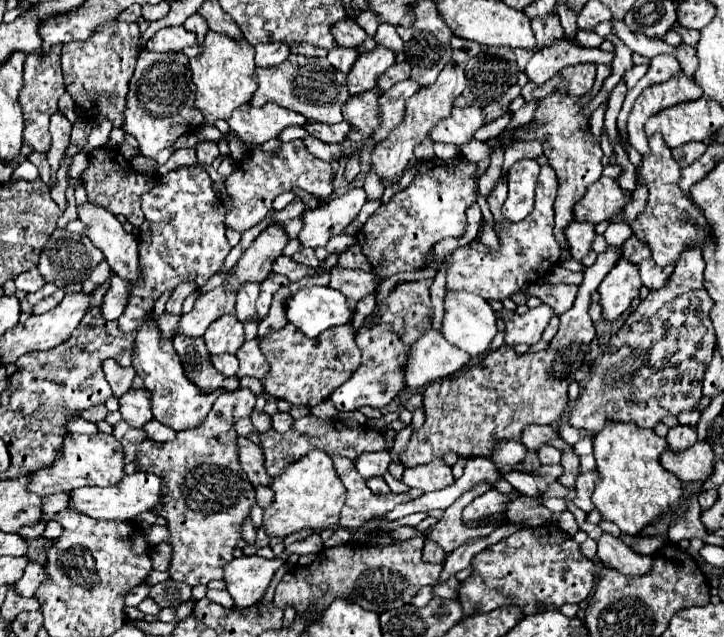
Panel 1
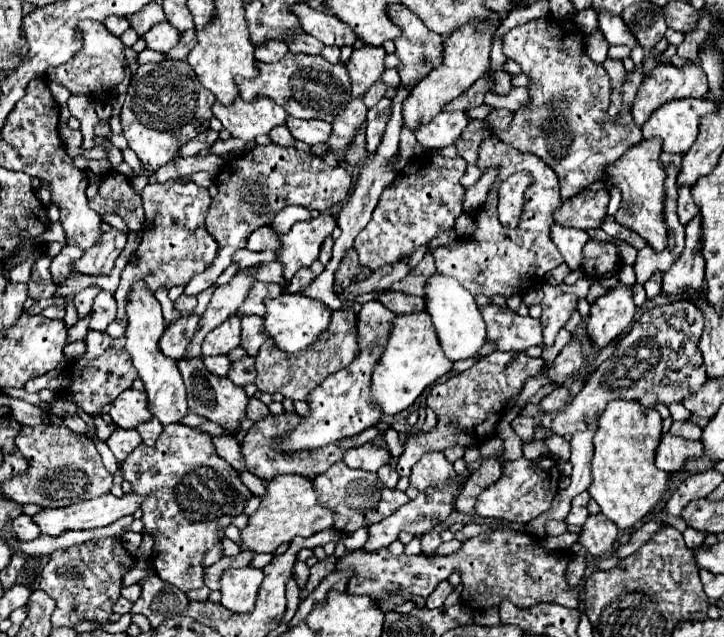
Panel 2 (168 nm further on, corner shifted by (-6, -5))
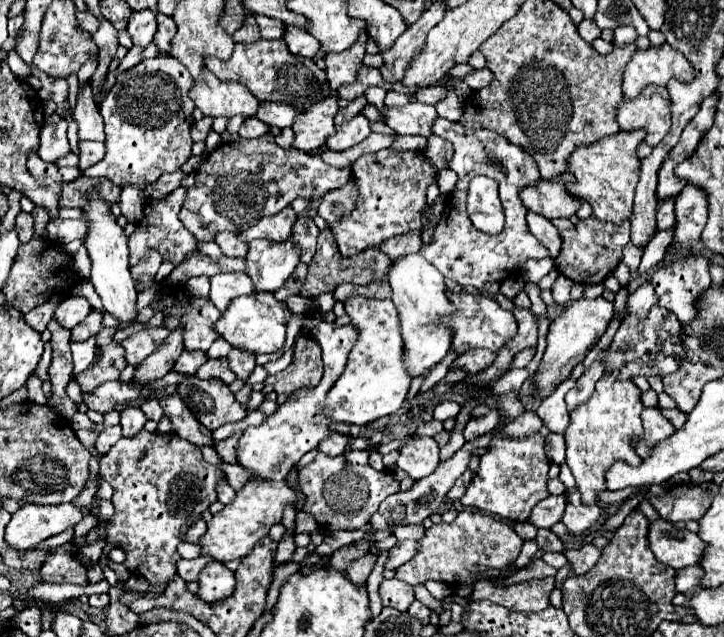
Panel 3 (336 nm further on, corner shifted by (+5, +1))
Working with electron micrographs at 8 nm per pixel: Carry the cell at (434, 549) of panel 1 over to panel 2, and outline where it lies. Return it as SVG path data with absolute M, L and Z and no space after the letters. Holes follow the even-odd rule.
M436 531L426 533L426 535L422 537L422 553L426 553L426 555L434 555L436 549L440 547L440 543L442 543L442 539L440 539L440 535L438 535Z

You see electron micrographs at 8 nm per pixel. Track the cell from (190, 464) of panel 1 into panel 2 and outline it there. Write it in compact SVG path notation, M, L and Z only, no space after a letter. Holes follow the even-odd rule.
M176 423L172 427L164 427L164 435L160 435L160 443L154 447L138 445L136 451L124 461L122 465L124 481L132 485L132 491L146 495L144 507L142 507L142 521L144 521L144 533L154 535L154 553L152 563L160 579L166 583L186 591L200 589L204 585L204 571L206 567L214 565L222 559L222 539L224 529L232 523L232 519L240 513L244 513L244 505L252 497L250 489L240 481L240 475L236 469L232 469L214 449L212 435Z

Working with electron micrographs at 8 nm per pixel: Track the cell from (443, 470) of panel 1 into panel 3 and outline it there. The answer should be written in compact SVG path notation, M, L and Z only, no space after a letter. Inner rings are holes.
M409 435L399 453L401 455L397 459L397 467L403 469L415 481L425 475L431 475L439 465L439 447L433 437Z

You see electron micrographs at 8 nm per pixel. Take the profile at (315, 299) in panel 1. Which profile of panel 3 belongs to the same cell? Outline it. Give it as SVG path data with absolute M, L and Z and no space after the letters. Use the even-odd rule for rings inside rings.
M251 293L237 297L231 301L229 309L219 317L219 321L213 325L213 329L223 337L229 345L249 351L253 355L261 353L273 353L283 347L285 343L285 323L291 317L285 303L277 301L271 293Z

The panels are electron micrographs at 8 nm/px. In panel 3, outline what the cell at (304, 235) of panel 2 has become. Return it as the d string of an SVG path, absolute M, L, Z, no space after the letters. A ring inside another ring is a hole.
M251 241L245 257L245 273L253 281L255 291L277 291L295 271L299 257L291 241L277 245L273 241Z

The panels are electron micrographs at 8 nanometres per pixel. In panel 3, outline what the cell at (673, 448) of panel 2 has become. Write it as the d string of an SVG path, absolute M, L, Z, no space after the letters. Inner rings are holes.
M645 407L641 413L641 419L643 419L643 433L633 437L631 445L639 457L647 457L649 449L657 441L663 441L665 437L669 437L675 431L675 427L655 407Z

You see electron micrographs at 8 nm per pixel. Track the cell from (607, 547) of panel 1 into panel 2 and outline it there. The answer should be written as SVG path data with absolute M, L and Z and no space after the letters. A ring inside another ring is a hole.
M590 515L582 525L582 535L578 539L594 557L610 557L618 547L618 527L604 515Z

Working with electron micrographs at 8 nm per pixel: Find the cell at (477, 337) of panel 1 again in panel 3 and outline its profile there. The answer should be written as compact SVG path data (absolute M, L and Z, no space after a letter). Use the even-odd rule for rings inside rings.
M409 253L393 259L387 281L391 285L391 301L401 323L405 371L409 377L421 377L447 355L451 345L451 333L441 325L441 317L449 317L449 313L453 313L453 305L445 295L443 275L421 253Z

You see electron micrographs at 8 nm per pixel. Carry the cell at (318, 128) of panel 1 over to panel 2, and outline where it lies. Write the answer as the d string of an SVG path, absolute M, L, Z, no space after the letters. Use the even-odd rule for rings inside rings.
M288 119L286 127L290 129L290 133L302 141L302 143L308 143L308 145L318 145L318 143L324 143L328 141L328 135L332 135L332 125L330 123L324 123L324 121L318 121L318 119L312 119L312 121L300 121L300 119Z

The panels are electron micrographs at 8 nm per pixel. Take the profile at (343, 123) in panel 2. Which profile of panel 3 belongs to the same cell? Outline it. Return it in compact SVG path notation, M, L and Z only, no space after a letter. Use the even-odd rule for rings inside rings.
M331 95L323 101L319 101L317 105L311 105L307 111L299 113L293 121L293 131L295 131L295 139L291 143L293 149L301 149L301 151L317 151L319 147L323 147L325 137L329 137L329 133L333 133L333 117L337 113L337 97Z

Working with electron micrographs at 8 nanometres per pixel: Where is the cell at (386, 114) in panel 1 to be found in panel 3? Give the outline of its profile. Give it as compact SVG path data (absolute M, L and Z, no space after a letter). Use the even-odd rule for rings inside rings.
M359 113L351 121L347 121L343 125L335 125L335 133L327 137L325 149L327 151L345 151L345 149L351 149L357 143L361 143L369 133L371 133L369 119L365 119Z

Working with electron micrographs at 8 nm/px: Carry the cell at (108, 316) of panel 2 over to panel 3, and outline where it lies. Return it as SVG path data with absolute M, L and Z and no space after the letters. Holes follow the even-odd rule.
M67 297L57 305L53 319L65 329L73 329L73 325L83 321L89 313L91 313L91 305L85 297Z

